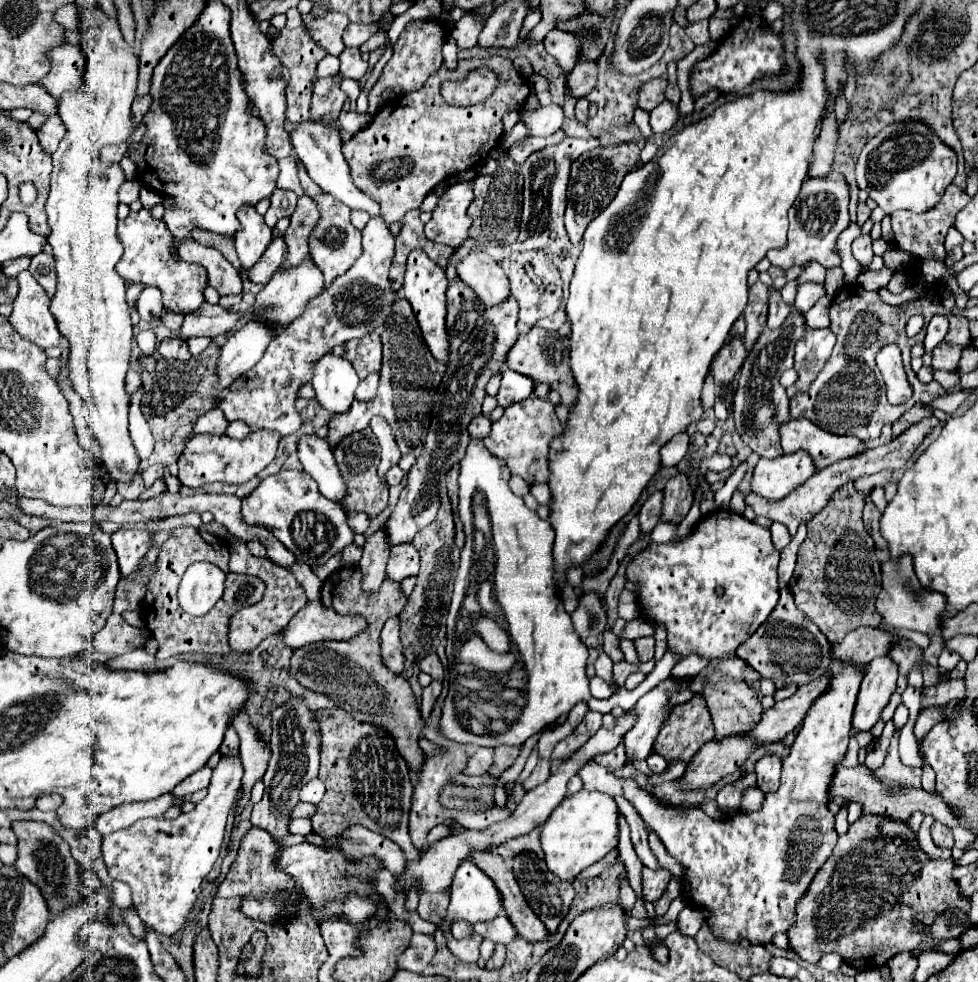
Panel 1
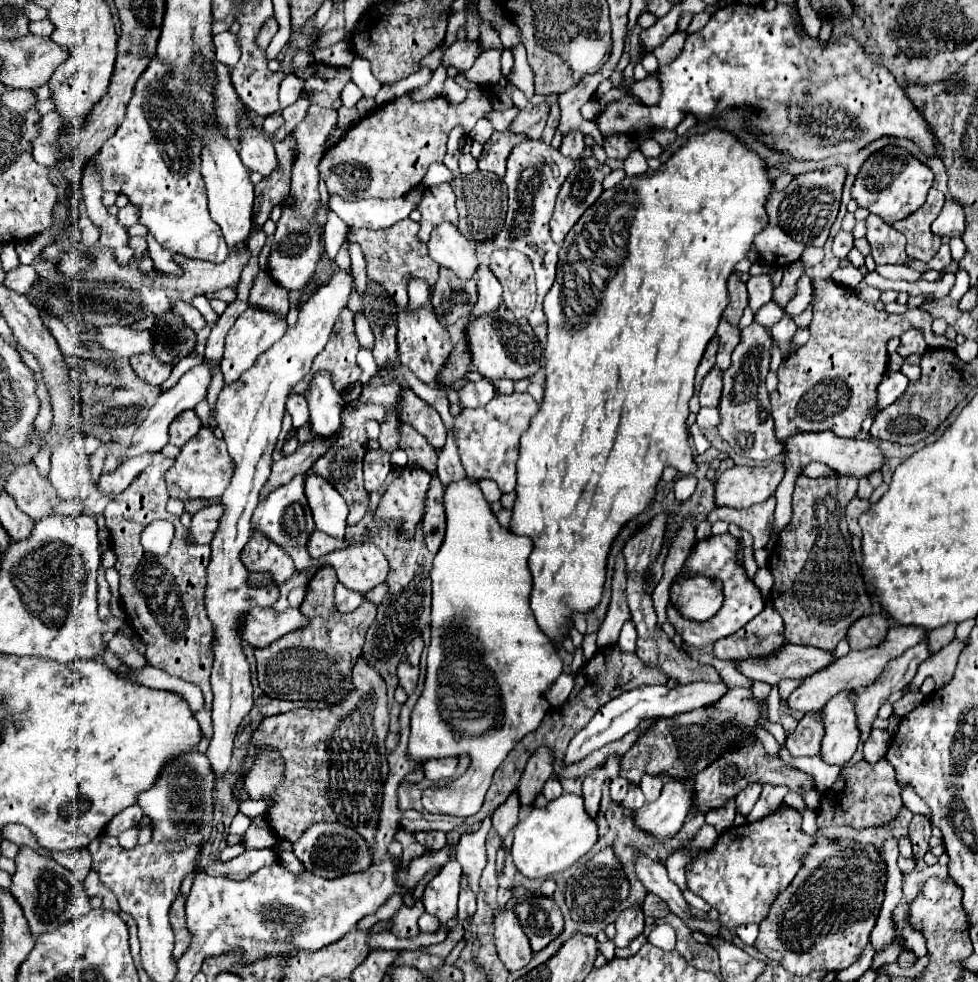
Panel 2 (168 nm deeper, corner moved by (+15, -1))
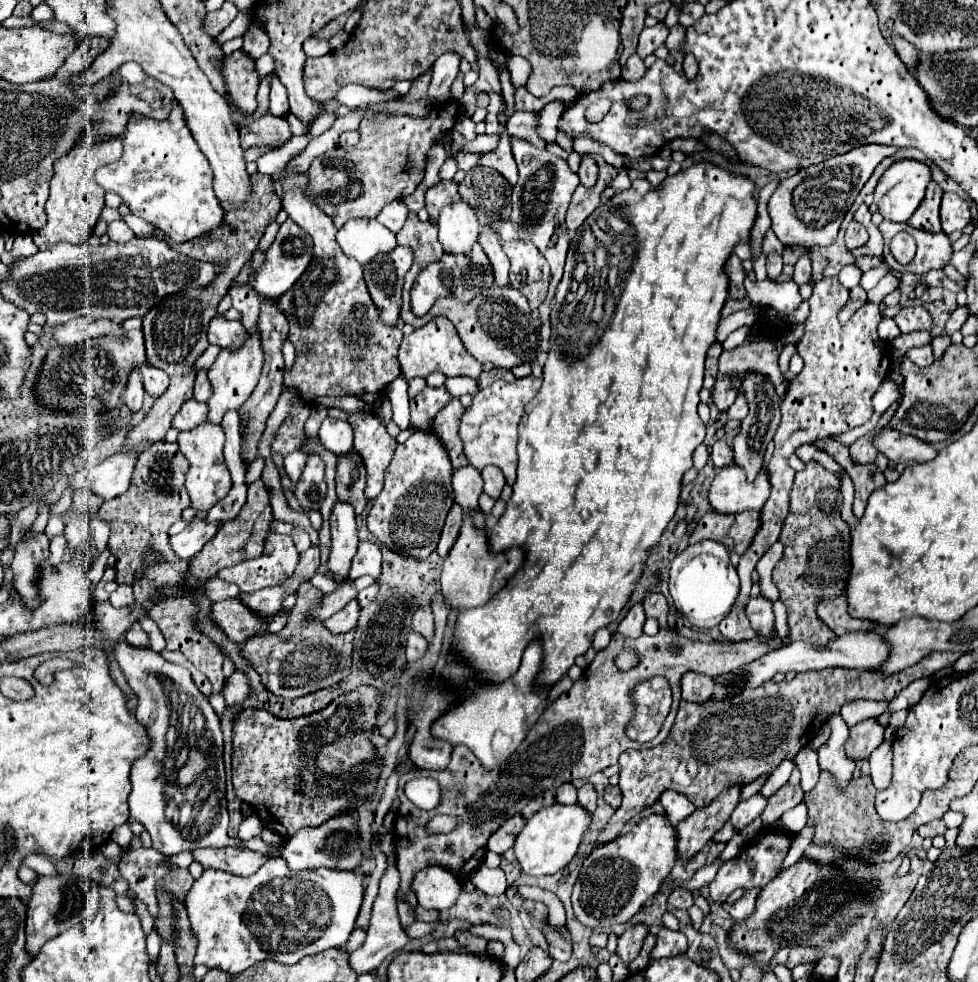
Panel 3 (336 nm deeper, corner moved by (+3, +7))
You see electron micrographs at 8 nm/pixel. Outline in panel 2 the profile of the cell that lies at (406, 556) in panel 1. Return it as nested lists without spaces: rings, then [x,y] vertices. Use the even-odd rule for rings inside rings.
[[[361,543],[361,545],[353,545],[353,547],[347,547],[347,549],[341,549],[341,551],[333,551],[333,553],[327,553],[325,557],[319,557],[319,559],[313,559],[309,557],[309,553],[305,549],[287,549],[287,553],[291,555],[291,559],[295,561],[295,567],[301,571],[301,569],[307,569],[307,567],[315,567],[319,569],[321,565],[329,565],[329,567],[335,567],[337,571],[337,577],[339,581],[349,587],[349,589],[355,589],[355,591],[361,591],[361,593],[367,593],[371,591],[375,585],[383,583],[389,575],[389,561],[385,561],[385,555],[381,553],[381,549],[377,549],[377,545],[373,543]]]

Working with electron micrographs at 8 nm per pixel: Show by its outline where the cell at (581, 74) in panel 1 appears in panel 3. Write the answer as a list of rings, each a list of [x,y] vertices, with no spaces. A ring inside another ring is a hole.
[[[515,111],[513,117],[507,121],[505,131],[511,139],[523,139],[523,141],[531,141],[533,147],[537,149],[545,149],[543,139],[539,139],[537,135],[537,113],[527,113],[527,111]]]

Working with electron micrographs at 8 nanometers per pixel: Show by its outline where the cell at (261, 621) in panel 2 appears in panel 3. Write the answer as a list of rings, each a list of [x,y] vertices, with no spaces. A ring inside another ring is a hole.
[[[239,599],[211,603],[209,617],[233,643],[243,643],[265,629],[265,619],[257,617]]]

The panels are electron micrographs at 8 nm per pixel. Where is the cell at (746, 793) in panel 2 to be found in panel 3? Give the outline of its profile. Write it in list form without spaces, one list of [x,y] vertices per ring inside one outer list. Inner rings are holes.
[[[759,793],[747,801],[741,801],[731,815],[731,823],[735,825],[735,831],[745,829],[753,819],[757,819],[761,815],[761,811],[765,809],[765,805],[767,805],[767,799]]]

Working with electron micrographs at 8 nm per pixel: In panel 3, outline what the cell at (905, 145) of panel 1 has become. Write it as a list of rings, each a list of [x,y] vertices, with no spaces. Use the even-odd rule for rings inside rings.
[[[903,159],[893,163],[875,189],[875,203],[887,221],[905,223],[925,197],[931,171],[921,161]]]

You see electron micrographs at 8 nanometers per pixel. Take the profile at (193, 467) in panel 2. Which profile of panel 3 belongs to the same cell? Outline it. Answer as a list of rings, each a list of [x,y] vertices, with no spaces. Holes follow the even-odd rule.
[[[201,423],[197,425],[197,429],[181,431],[177,437],[177,445],[189,461],[189,473],[185,485],[191,497],[191,507],[195,511],[209,511],[231,489],[231,475],[223,459],[223,443],[225,443],[225,433],[221,425],[213,425],[213,423]]]

